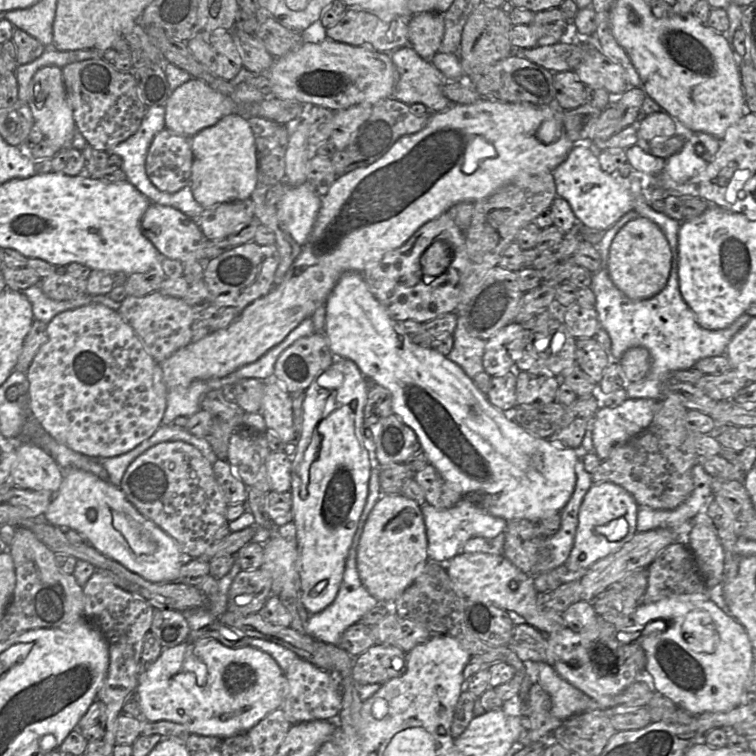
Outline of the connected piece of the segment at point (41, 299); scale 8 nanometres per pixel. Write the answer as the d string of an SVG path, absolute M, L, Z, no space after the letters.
M39 285L15 291L21 291L28 298L32 305L34 319L45 324L48 324L60 312L89 304L102 304L115 311L118 311L121 306L120 302L112 300L108 295L90 295L87 293L72 300L56 301L47 297Z

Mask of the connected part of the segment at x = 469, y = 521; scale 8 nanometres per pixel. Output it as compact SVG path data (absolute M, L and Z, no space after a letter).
M461 500L450 509L437 509L428 503L421 506L421 512L427 535L427 554L429 560L445 565L460 554L465 543L473 537L483 537L487 540L505 532L508 521L495 517L483 511L467 500Z

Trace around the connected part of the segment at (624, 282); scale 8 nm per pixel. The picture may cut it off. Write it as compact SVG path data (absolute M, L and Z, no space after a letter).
M645 217L627 222L614 237L607 269L613 284L629 299L644 300L658 294L667 284L672 254L661 229Z

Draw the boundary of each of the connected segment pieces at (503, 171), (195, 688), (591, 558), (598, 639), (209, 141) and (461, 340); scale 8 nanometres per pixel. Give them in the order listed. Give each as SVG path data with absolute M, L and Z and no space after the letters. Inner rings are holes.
M481 98L479 101L469 105L451 103L445 110L431 113L429 121L420 131L399 138L390 149L374 163L366 167L356 168L338 176L330 186L327 194L321 198L321 206L312 232L307 242L302 246L300 254L285 274L283 281L279 285L275 285L269 293L244 308L228 327L219 330L210 330L209 334L204 338L180 348L160 363L163 379L168 390L176 386L186 386L195 380L222 378L236 371L238 368L258 360L266 352L283 341L284 338L304 319L310 318L318 307L326 303L329 294L344 273L352 271L363 272L366 267L370 267L372 264L380 261L387 252L402 246L426 222L446 213L449 208L455 204L460 202L474 203L487 198L501 187L510 183L512 179L522 171L526 173L552 172L558 165L565 161L570 150L575 145L565 133L563 127L563 112L564 111L554 103L548 105L533 105L530 103L492 101L485 98Z
M200 638L196 641L185 641L173 648L163 648L163 651L157 660L148 664L144 671L139 674L136 692L139 696L142 718L144 720L148 720L150 722L157 722L161 720L172 721L185 726L190 734L230 737L251 729L268 714L281 707L281 704L287 694L287 679L285 677L285 673L281 670L277 662L269 654L255 647L244 646L240 648L230 648L223 645L216 639Z
M611 482L593 484L585 495L579 509L574 544L566 562L568 569L571 571L587 571L594 563L609 556L631 540L637 533L638 507L639 505L633 496L623 487Z
M598 616L595 628L576 633L568 627L545 635L547 663L564 680L578 688L592 700L613 696L639 679L636 651L642 644L641 632L618 632L616 627ZM621 642L630 643L621 643Z
M239 114L223 117L215 125L193 136L191 146L193 162L190 187L194 199L203 209L251 197L257 183L257 152L247 117Z
M458 316L453 341L453 348L446 356L447 359L459 365L471 379L483 372L483 355L487 340L469 334L464 316Z

